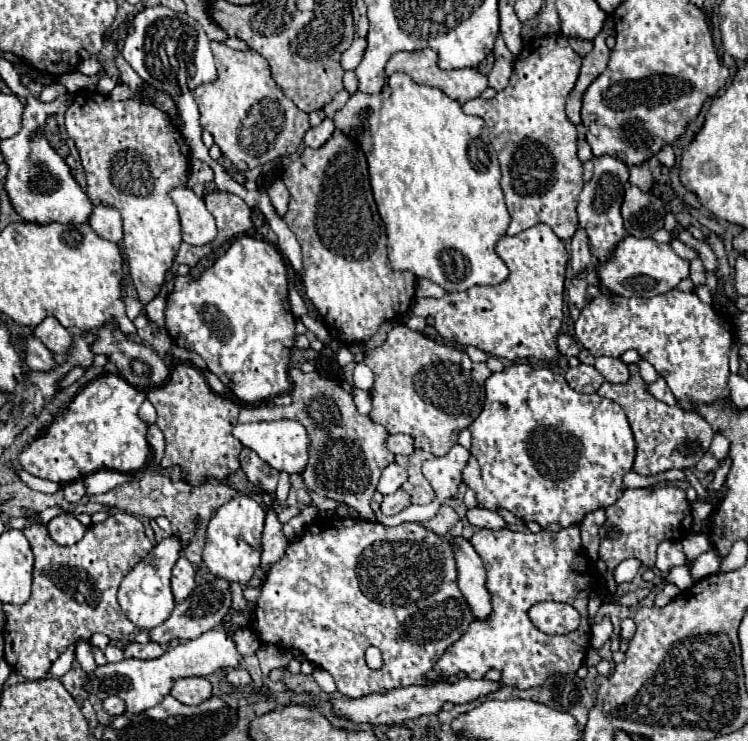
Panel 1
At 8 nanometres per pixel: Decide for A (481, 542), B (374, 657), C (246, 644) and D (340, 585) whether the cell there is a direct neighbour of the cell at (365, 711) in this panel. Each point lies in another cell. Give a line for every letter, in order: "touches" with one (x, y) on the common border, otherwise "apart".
A: touches (473, 678)
B: apart
C: apart
D: touches (385, 692)

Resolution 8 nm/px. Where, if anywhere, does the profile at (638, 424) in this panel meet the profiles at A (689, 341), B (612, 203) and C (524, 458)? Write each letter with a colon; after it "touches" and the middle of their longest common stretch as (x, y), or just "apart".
A: touches (684, 410)
B: apart
C: touches (627, 421)

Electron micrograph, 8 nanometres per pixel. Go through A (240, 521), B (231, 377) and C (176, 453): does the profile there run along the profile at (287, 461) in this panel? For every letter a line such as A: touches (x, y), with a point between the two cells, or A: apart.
A: apart
B: apart
C: touches (235, 436)

